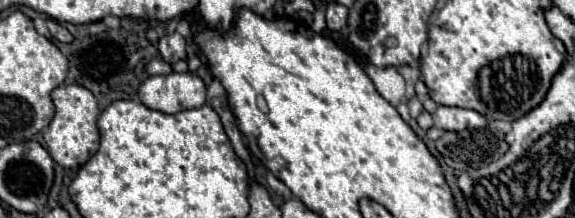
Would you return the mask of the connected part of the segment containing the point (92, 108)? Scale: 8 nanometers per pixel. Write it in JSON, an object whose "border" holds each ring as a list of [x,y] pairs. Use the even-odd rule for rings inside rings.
{"border":[[[60,85],[52,91],[52,101],[56,107],[56,113],[44,133],[44,141],[46,147],[52,155],[52,159],[66,169],[78,169],[82,167],[96,151],[100,145],[100,135],[98,135],[98,127],[96,127],[96,119],[98,119],[98,103],[96,97],[80,85]]]}

